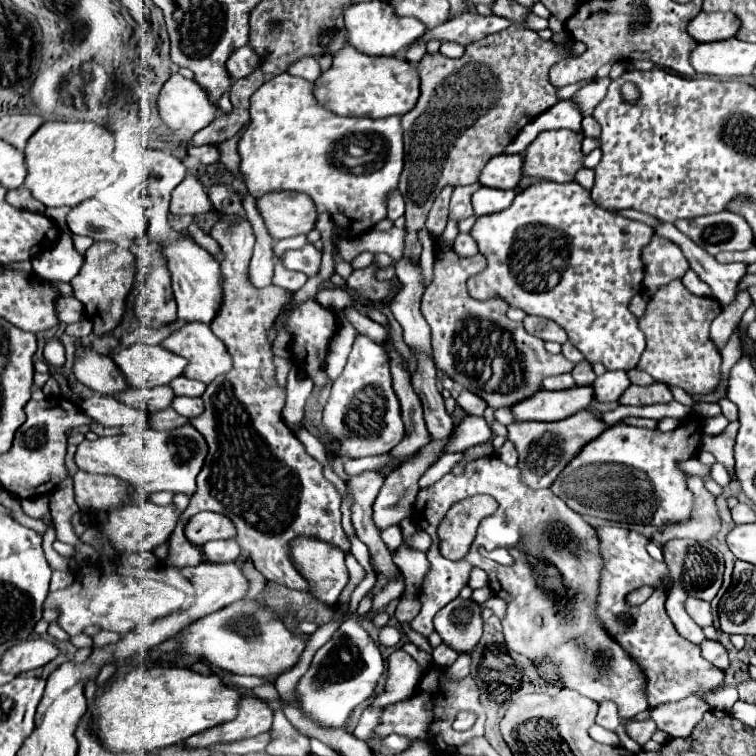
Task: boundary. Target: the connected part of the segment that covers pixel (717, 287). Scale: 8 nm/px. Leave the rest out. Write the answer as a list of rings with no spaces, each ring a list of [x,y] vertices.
[[[661,223],[657,227],[657,235],[667,237],[675,245],[679,245],[679,249],[689,259],[691,269],[711,287],[713,299],[717,299],[723,307],[735,299],[737,281],[745,275],[745,269],[747,269],[745,263],[729,263],[729,265],[717,263],[713,255],[703,253],[703,249],[695,245],[689,237],[685,237],[681,231],[677,231],[675,225]]]

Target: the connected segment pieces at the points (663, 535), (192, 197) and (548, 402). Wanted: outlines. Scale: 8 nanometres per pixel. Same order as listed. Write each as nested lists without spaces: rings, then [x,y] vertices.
[[[689,475],[687,477],[687,489],[693,493],[693,511],[691,517],[683,523],[667,525],[661,531],[655,531],[651,541],[659,547],[663,547],[669,539],[675,537],[689,537],[695,541],[709,541],[715,537],[721,529],[721,517],[715,505],[715,495],[711,495],[705,487],[701,477]]]
[[[187,175],[175,189],[171,195],[171,213],[173,215],[191,215],[197,217],[201,213],[209,213],[214,211],[219,218],[228,225],[234,225],[238,222],[238,217],[234,215],[222,215],[215,210],[207,189],[193,177]]]
[[[573,387],[567,391],[541,391],[511,407],[515,421],[561,421],[581,409],[593,399],[591,387]]]

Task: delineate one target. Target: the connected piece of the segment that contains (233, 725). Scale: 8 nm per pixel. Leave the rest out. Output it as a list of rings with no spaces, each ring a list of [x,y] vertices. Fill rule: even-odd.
[[[245,697],[239,701],[237,717],[233,721],[205,729],[203,733],[187,737],[183,743],[189,747],[209,747],[221,741],[237,741],[267,733],[271,729],[271,723],[273,723],[273,711],[265,703]]]

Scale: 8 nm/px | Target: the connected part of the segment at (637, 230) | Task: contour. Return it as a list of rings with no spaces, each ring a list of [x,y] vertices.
[[[535,181],[519,191],[507,209],[477,217],[471,237],[477,241],[479,253],[487,257],[487,269],[469,279],[469,293],[475,299],[501,295],[511,307],[519,307],[527,315],[549,317],[567,331],[569,343],[573,343],[589,363],[601,363],[607,371],[629,371],[639,363],[645,349],[645,335],[637,327],[637,317],[627,309],[627,305],[631,297],[641,291],[641,249],[649,243],[651,235],[653,229],[645,223],[597,209],[589,191],[575,181]]]

